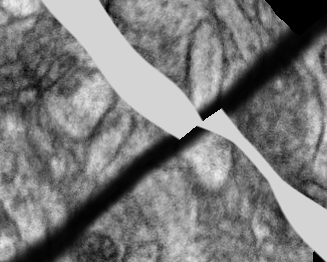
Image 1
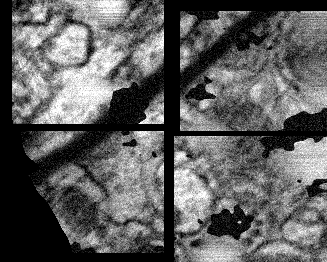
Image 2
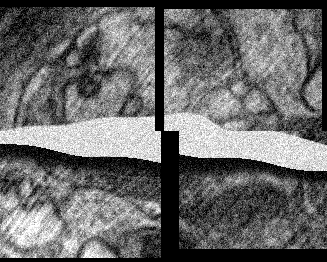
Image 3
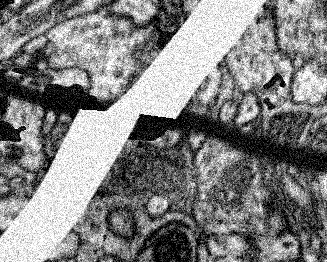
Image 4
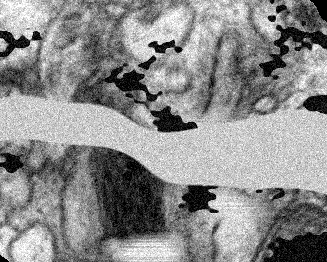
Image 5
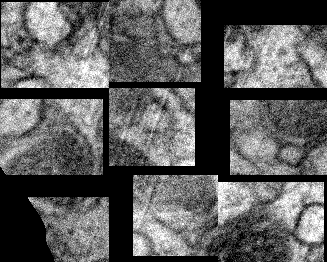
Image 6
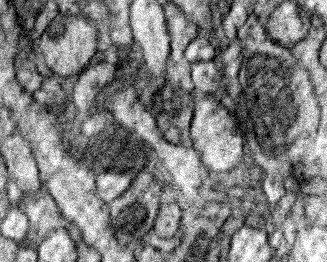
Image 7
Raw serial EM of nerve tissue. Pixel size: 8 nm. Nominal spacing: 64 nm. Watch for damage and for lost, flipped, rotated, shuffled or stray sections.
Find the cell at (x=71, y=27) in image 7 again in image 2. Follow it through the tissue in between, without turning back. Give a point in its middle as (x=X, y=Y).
(x=183, y=200)

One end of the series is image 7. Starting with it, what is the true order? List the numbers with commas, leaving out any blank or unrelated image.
7, 1, 5, 4, 3, 6, 2

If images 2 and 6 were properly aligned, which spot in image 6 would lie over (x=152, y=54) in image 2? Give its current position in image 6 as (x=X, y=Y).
(x=238, y=205)

